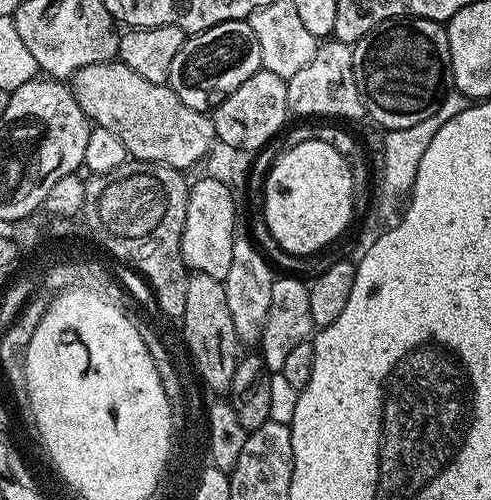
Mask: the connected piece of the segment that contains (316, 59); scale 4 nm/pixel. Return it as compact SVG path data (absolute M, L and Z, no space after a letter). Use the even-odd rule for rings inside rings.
M327 39L319 50L287 81L287 107L299 119L339 119L335 117L363 117L365 102L353 75L352 46ZM315 117L315 118L307 118Z

